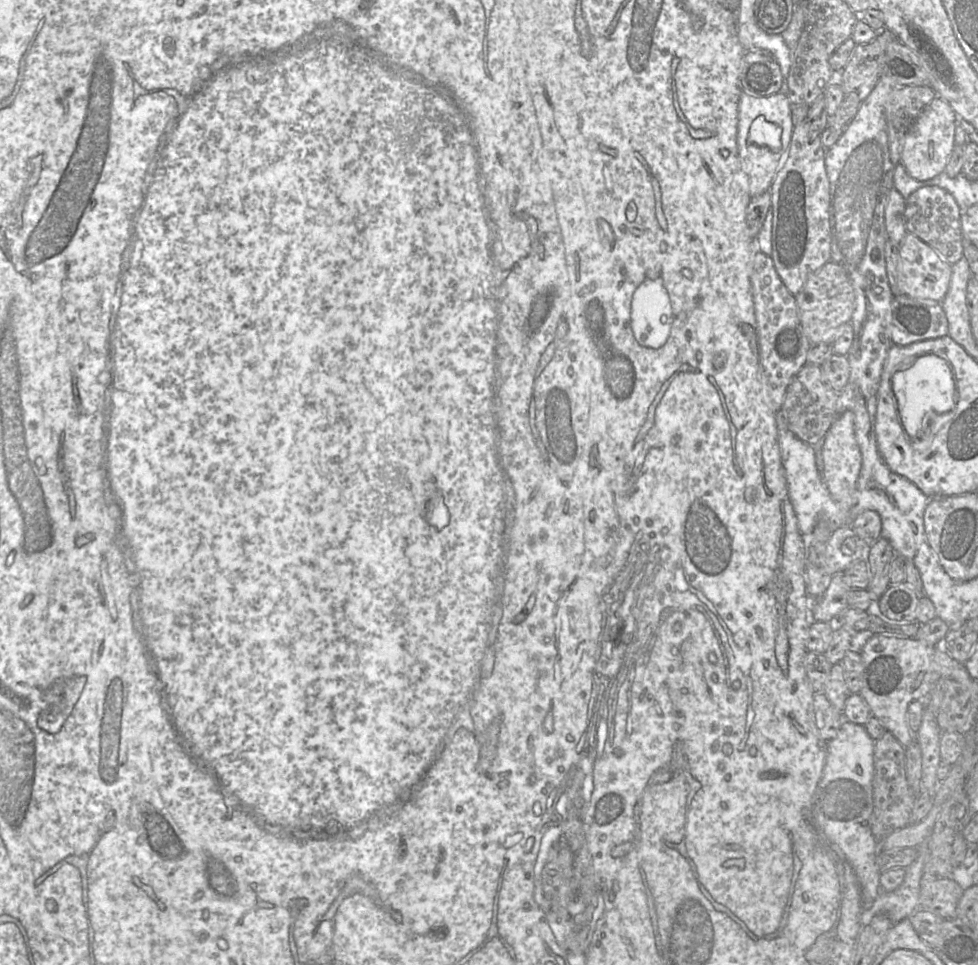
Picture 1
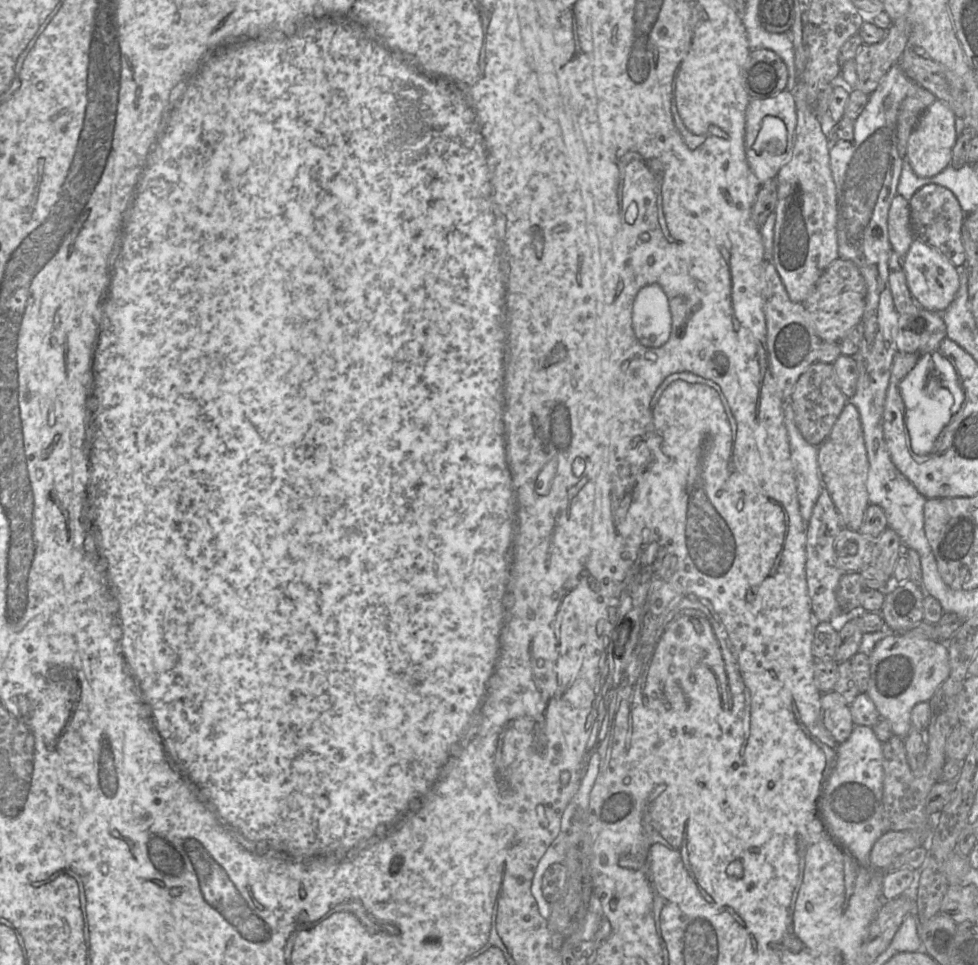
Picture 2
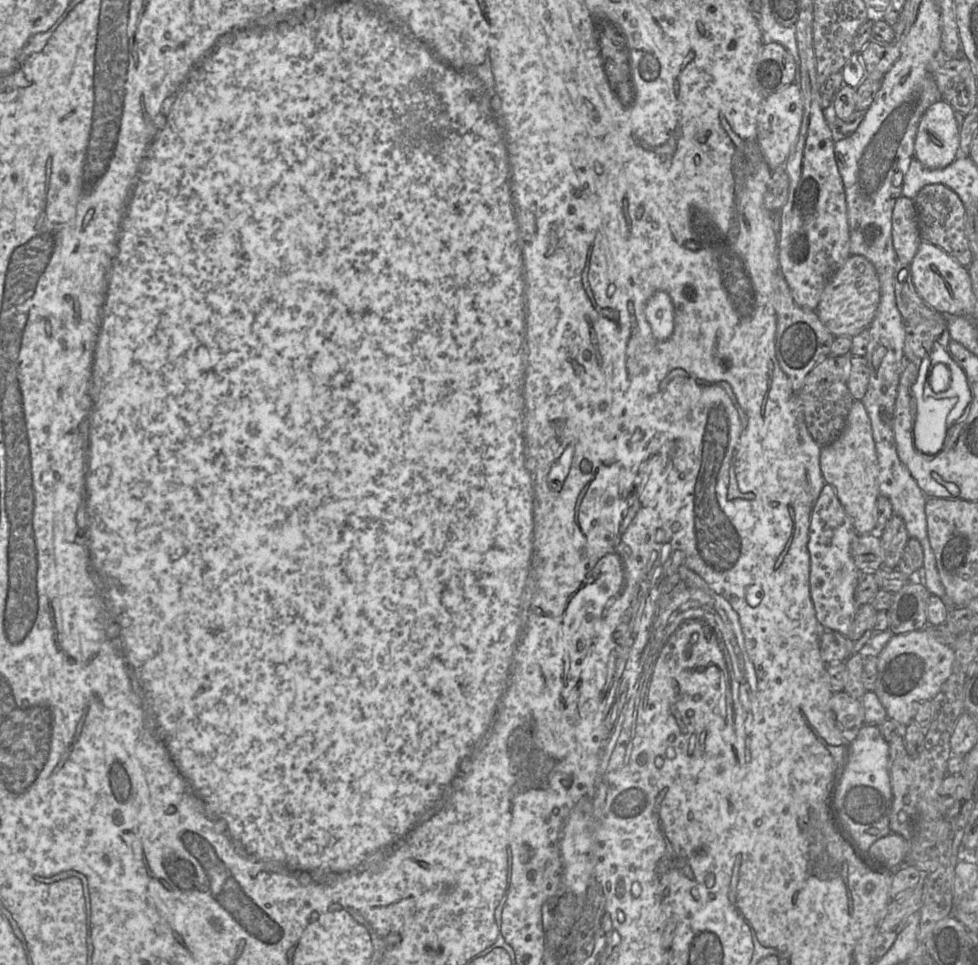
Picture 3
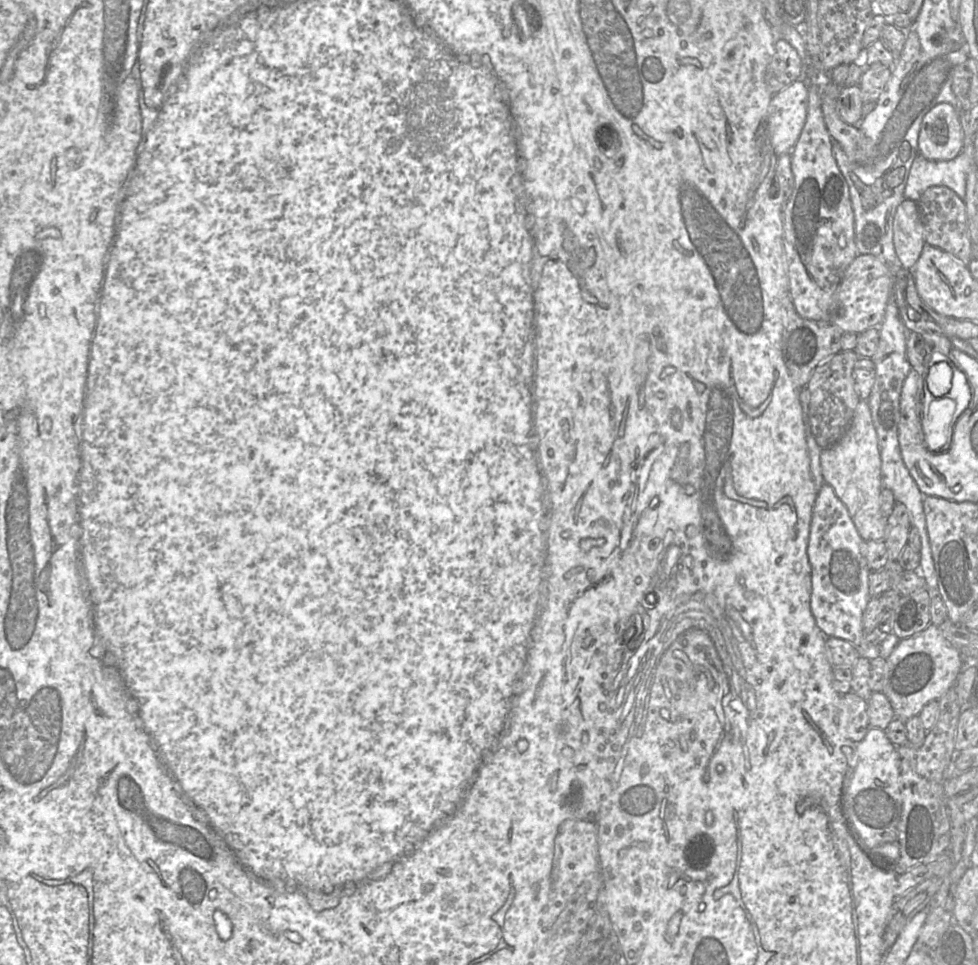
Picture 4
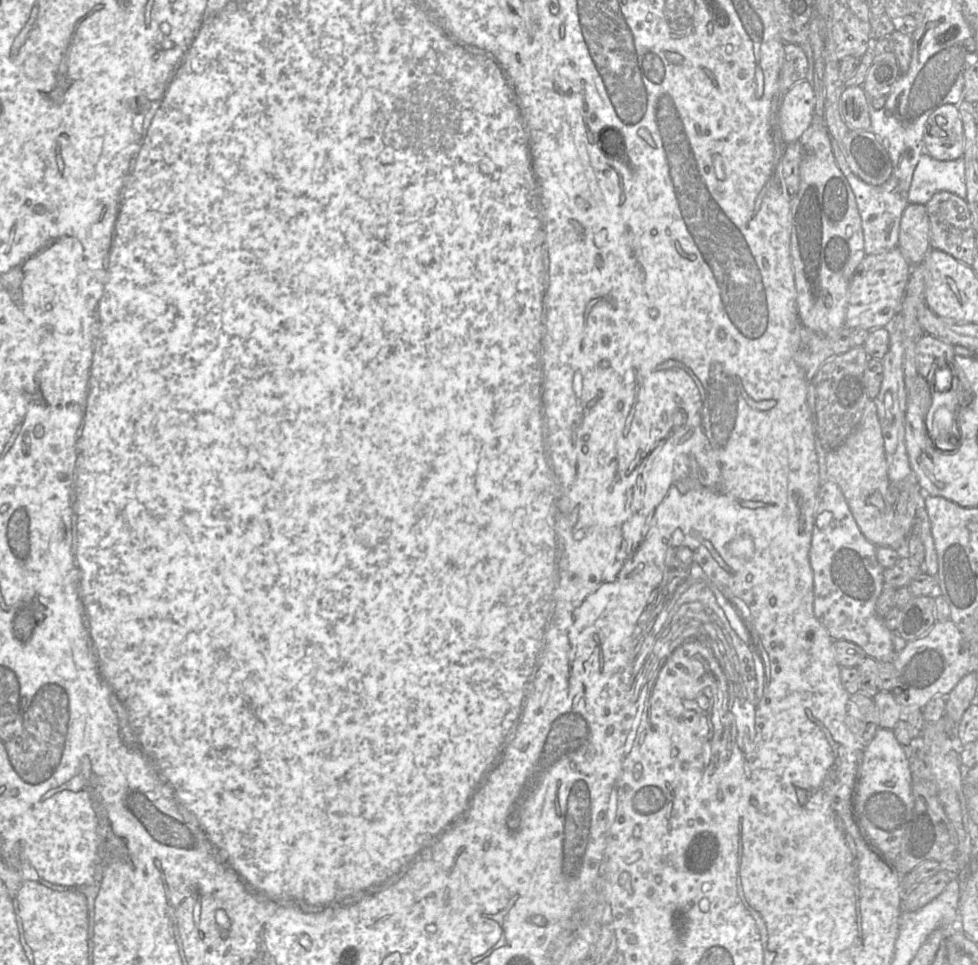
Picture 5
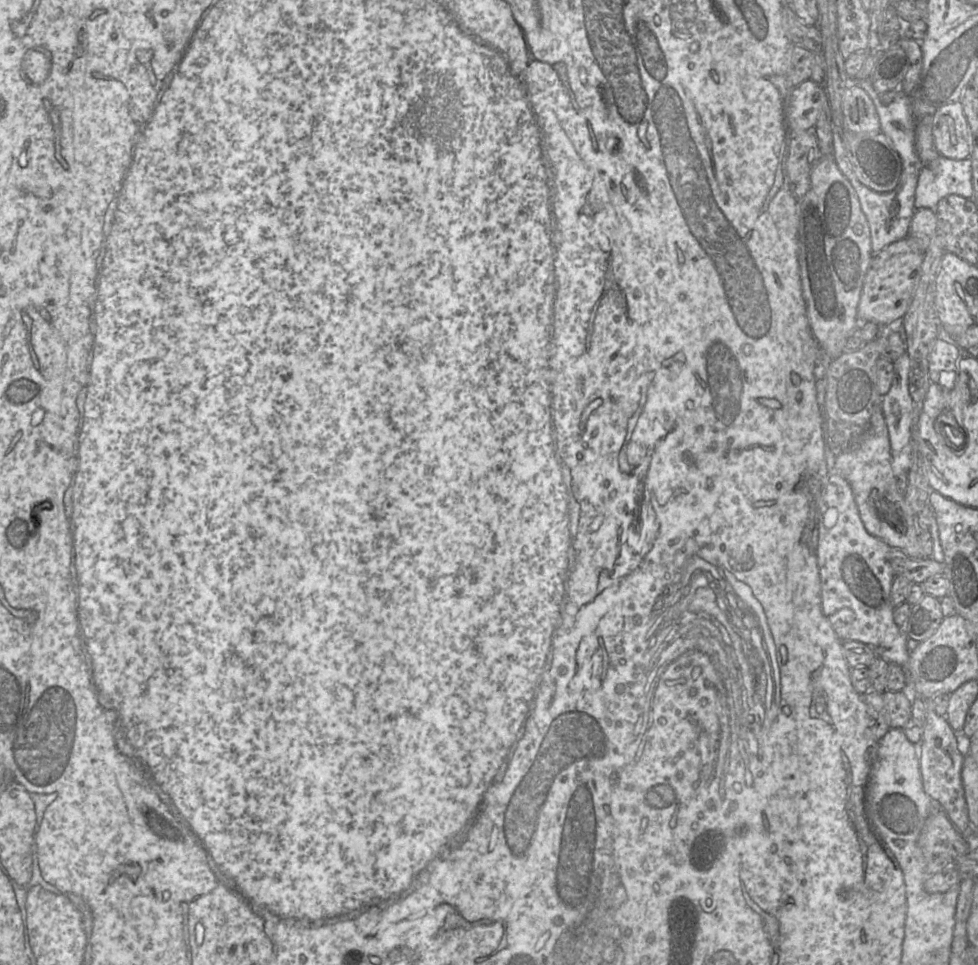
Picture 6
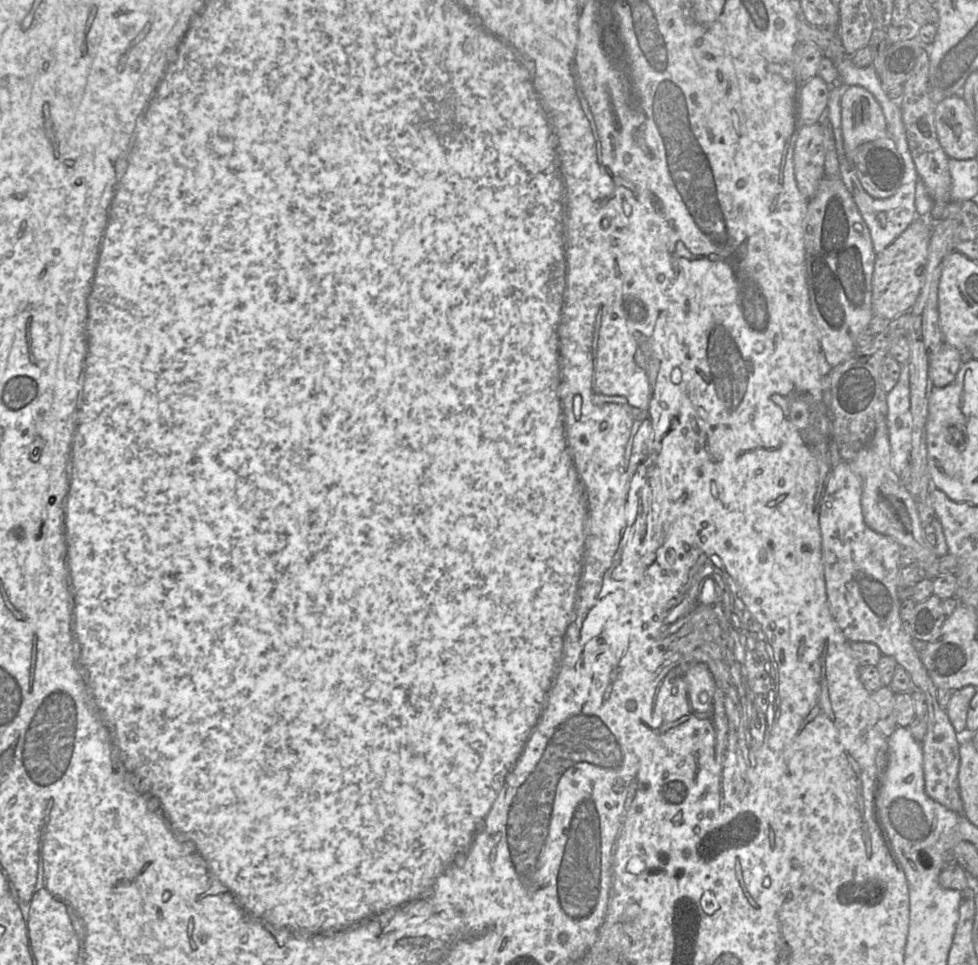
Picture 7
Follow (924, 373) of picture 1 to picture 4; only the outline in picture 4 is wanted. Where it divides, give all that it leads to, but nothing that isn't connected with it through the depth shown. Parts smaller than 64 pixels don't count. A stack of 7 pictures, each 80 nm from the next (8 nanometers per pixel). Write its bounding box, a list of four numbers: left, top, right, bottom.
[921,373,956,453]

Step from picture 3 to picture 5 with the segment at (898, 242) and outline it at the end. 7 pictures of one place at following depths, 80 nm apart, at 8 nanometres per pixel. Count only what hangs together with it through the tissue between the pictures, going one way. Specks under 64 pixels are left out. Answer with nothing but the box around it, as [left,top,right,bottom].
[898,203,931,267]

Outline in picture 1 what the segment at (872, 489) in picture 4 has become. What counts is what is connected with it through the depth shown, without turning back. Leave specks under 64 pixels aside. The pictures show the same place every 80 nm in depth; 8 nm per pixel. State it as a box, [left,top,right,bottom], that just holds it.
[818,410,862,505]

